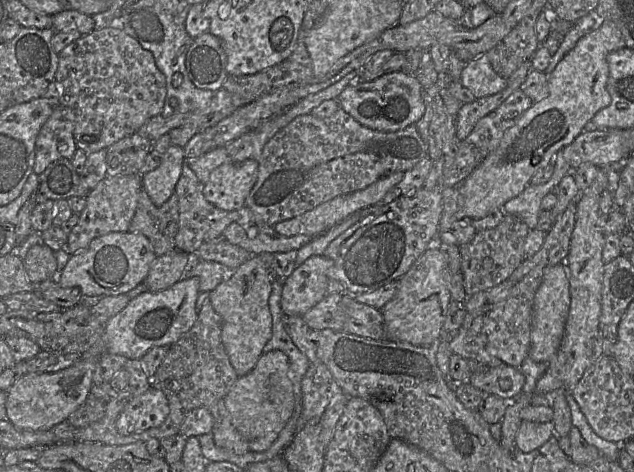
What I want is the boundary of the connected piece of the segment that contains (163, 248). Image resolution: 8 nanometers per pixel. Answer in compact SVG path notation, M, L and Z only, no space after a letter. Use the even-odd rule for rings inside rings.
M142 188L128 231L145 235L155 255L162 256L175 249L178 217L178 197L175 192L163 205L156 206Z

